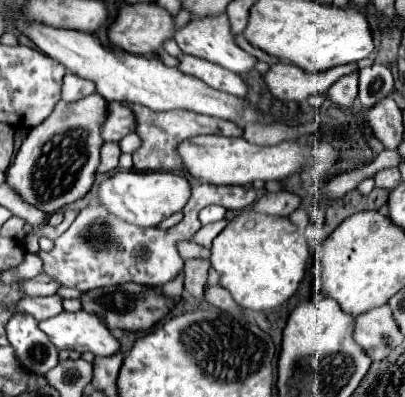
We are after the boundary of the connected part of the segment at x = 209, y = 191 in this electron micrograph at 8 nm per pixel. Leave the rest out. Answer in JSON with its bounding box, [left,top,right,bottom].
[38,184,256,292]

